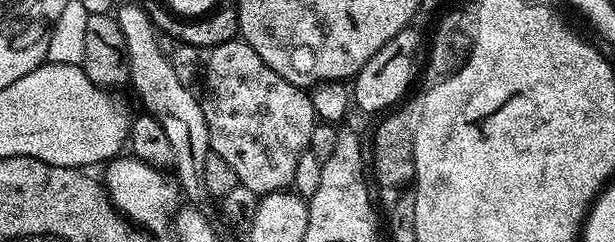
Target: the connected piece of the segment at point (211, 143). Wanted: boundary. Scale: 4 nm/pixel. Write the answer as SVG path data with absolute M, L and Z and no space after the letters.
M243 39L222 42L222 46L211 49L207 56L204 84L208 89L204 96L202 92L202 107L208 127L208 148L225 160L230 170L234 170L239 187L254 190L257 197L285 191L292 183L294 170L298 170L298 158L309 151L312 131L318 125L311 95L270 70L270 66L266 66L266 62L262 62L262 58L258 58L256 51Z

